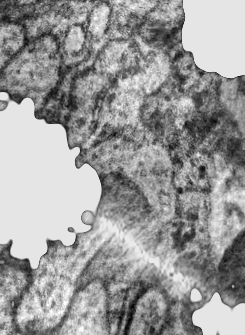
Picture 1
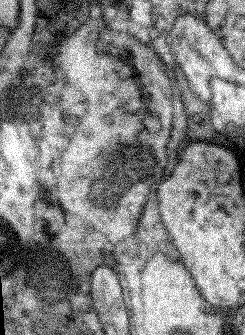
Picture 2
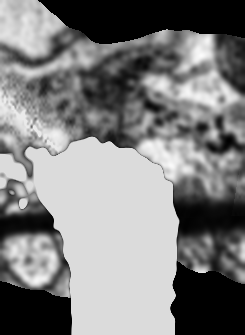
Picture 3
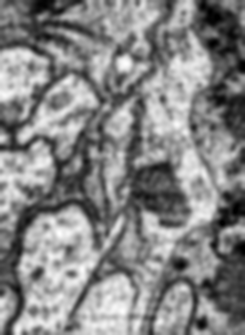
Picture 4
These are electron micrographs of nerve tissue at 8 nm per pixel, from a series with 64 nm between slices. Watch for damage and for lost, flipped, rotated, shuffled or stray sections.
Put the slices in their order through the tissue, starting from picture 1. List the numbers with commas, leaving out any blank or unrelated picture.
1, 3, 2, 4

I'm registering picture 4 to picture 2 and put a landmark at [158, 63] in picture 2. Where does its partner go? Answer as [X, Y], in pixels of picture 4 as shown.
[114, 123]

